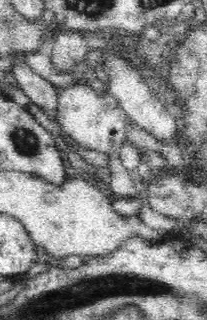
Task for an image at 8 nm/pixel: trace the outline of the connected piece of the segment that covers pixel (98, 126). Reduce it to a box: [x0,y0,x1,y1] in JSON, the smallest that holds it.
[55,78,137,155]

